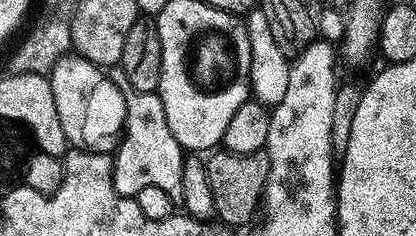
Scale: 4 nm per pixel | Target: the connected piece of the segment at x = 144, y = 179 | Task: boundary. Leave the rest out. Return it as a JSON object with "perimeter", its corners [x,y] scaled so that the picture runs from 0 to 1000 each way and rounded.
{"perimeter":[[[288,271],[262,284],[260,322],[269,339],[269,356],[279,356],[279,373],[293,381],[293,403],[303,428],[303,525],[293,538],[293,581],[269,653],[274,792],[286,822],[303,839],[322,839],[337,814],[337,797],[363,788],[365,797],[394,797],[394,814],[411,822],[421,847],[435,843],[438,733],[447,669],[423,576],[413,576],[413,542],[404,542],[404,492],[394,492],[394,441],[387,411],[377,394],[327,390],[327,373],[317,373],[308,322],[298,322],[298,288]]]}

